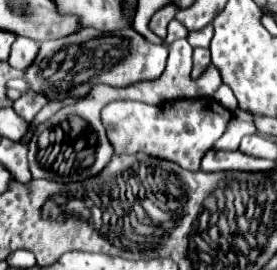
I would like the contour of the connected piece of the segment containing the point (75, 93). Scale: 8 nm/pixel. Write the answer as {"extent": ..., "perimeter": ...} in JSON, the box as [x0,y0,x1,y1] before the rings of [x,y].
{"extent":[25,28,167,100],"perimeter":[[[81,28],[79,32],[41,42],[37,58],[25,70],[25,80],[35,92],[45,92],[51,100],[59,98],[81,98],[93,84],[109,86],[129,86],[141,80],[155,80],[163,74],[167,62],[167,46],[149,44],[133,28],[123,28],[115,32],[97,32],[93,28]]]}

